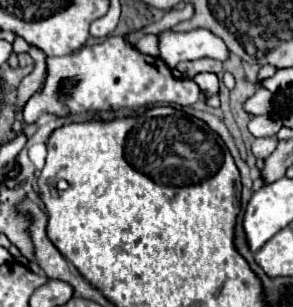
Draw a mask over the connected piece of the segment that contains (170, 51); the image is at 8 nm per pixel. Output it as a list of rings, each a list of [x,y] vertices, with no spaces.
[[[203,28],[191,32],[165,30],[159,34],[159,50],[167,66],[177,66],[183,60],[197,60],[205,56],[225,60],[229,52],[221,38]]]

